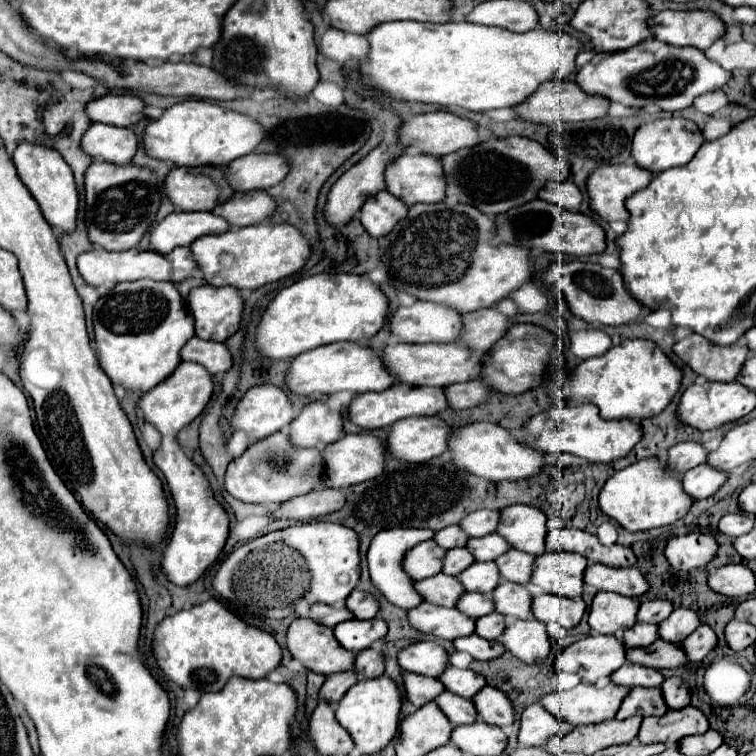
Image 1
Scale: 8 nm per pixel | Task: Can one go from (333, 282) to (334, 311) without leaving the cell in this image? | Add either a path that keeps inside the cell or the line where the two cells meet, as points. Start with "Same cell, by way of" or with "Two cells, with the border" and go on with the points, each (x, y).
Same cell, by way of (325, 302)

